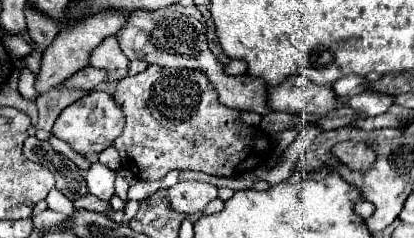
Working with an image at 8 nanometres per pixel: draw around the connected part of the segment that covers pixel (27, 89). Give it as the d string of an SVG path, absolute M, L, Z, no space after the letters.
M16 62L16 68L20 68L20 84L18 84L18 92L22 98L30 100L30 102L36 102L38 98L38 92L34 90L34 74L24 70L22 62Z

